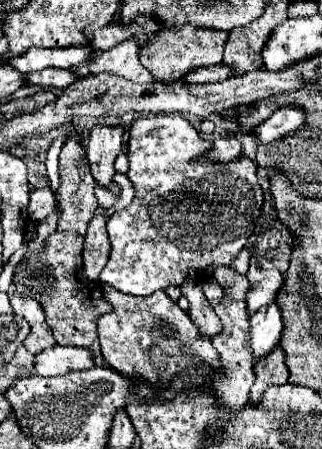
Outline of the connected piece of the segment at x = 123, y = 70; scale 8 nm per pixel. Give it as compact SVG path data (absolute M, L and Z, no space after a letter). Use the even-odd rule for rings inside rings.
M128 40L126 44L118 44L110 50L96 50L92 48L90 52L90 74L100 74L100 72L108 72L108 74L116 74L122 76L126 80L144 84L144 82L152 82L152 74L148 70L144 70L144 66L138 62L138 46Z

